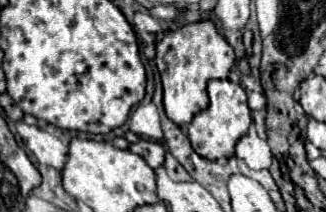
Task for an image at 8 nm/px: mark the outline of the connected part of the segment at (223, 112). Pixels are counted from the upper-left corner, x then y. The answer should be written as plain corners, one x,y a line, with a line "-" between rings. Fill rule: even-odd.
209,81
207,83
209,93
209,107
199,111
193,121
189,123
187,137
191,141
191,147
205,159
227,159
233,155
235,143
247,133
251,125
251,109
247,107
247,95
241,85
225,81

